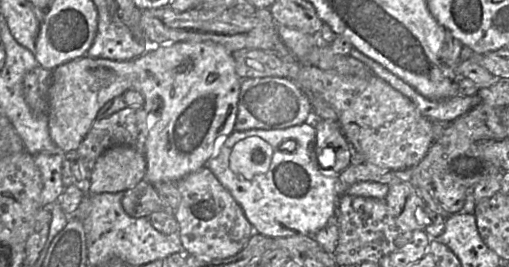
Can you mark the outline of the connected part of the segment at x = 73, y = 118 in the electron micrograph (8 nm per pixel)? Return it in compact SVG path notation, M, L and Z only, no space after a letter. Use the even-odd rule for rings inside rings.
M210 41L150 44L144 54L129 61L80 57L52 70L49 134L64 153L75 151L108 101L129 89L138 90L144 96L143 107L147 112L144 179L151 184L178 182L206 166L221 140L234 131L240 86L233 54ZM159 99L162 107L153 111L153 102Z

